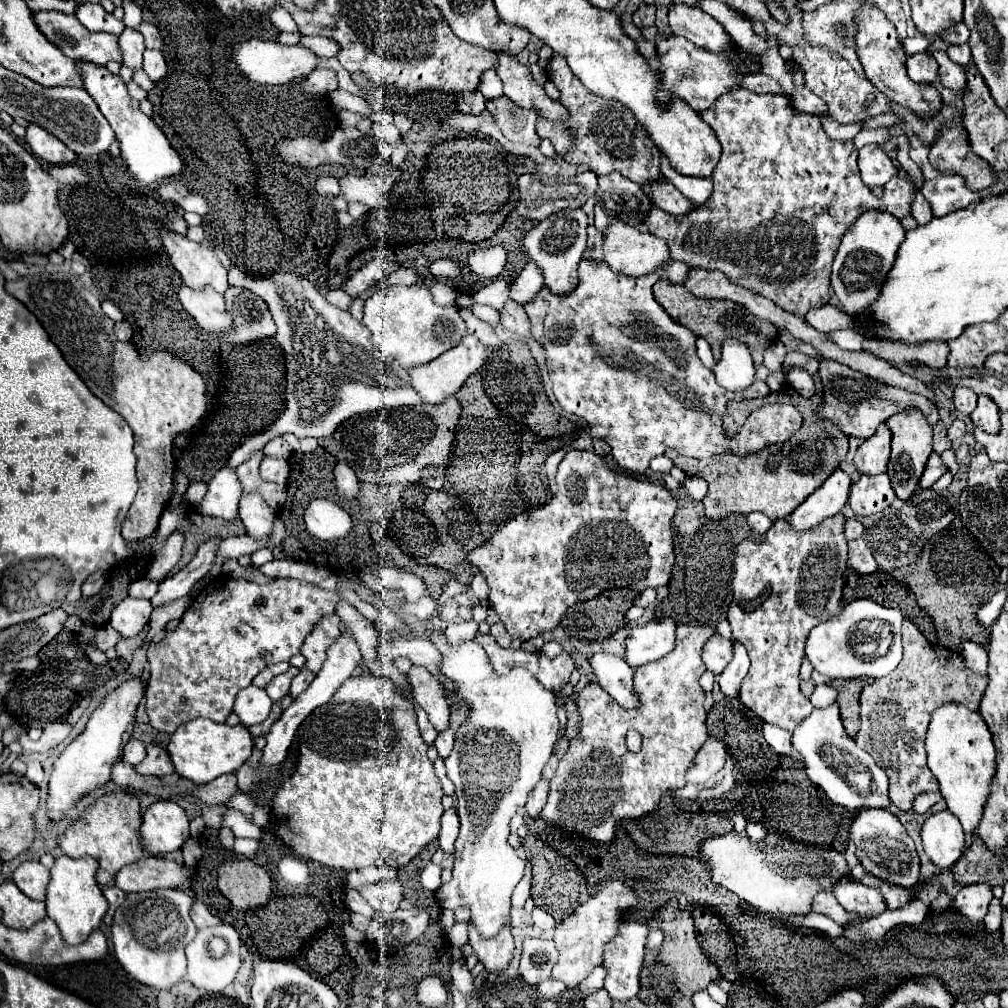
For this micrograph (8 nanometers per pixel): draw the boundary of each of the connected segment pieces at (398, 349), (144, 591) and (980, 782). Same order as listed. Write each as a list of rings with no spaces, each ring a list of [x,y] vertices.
[[[384,286],[384,288],[378,288],[364,304],[362,324],[370,330],[372,344],[382,354],[388,354],[388,356],[396,358],[404,368],[412,368],[412,366],[432,362],[434,358],[438,358],[446,350],[454,348],[462,340],[462,336],[466,334],[466,324],[458,316],[458,308],[456,306],[450,306],[450,308],[436,306],[430,290],[424,288],[424,286]]]
[[[138,578],[128,584],[128,596],[130,598],[152,598],[158,590],[158,584],[150,578]]]
[[[962,704],[940,706],[930,720],[926,736],[928,768],[940,784],[940,792],[948,810],[958,816],[964,832],[974,832],[984,814],[984,804],[990,794],[990,782],[996,774],[996,748],[992,734],[978,712]]]

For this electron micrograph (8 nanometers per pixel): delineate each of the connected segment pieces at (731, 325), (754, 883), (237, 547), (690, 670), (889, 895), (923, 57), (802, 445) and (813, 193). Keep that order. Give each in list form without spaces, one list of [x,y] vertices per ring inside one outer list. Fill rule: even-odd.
[[[660,278],[654,284],[654,298],[656,302],[672,316],[672,320],[680,322],[682,326],[686,326],[688,330],[692,330],[696,336],[702,336],[708,340],[708,344],[712,346],[712,350],[716,354],[720,354],[722,342],[728,338],[736,338],[740,342],[744,342],[752,354],[754,366],[760,368],[762,366],[762,354],[764,350],[778,338],[778,330],[774,324],[754,318],[744,306],[734,304],[730,300],[702,300],[692,296],[692,292],[680,284],[672,284],[668,278]]]
[[[730,832],[730,834],[722,834],[716,838],[708,838],[704,840],[702,848],[700,848],[704,860],[712,866],[712,880],[724,888],[728,888],[730,892],[738,894],[738,897],[748,902],[750,906],[756,906],[756,909],[762,913],[774,914],[794,914],[794,916],[806,916],[812,912],[812,898],[820,892],[820,890],[834,890],[834,884],[842,878],[850,878],[848,874],[848,866],[842,860],[842,854],[836,850],[826,850],[826,848],[818,848],[818,846],[810,846],[810,844],[802,844],[802,842],[794,842],[794,840],[784,840],[778,834],[766,834],[764,842],[752,844],[746,836]]]
[[[248,534],[223,539],[219,544],[210,573],[213,575],[220,574],[225,561],[238,559],[246,554],[250,555],[258,548],[260,548],[260,544],[256,540],[252,540],[252,538],[248,538]]]
[[[688,624],[678,626],[674,650],[664,658],[660,658],[660,664],[656,662],[646,664],[638,667],[634,673],[634,689],[640,700],[638,708],[624,710],[598,684],[588,684],[584,690],[578,692],[578,708],[582,718],[580,738],[570,740],[570,748],[562,756],[556,776],[550,780],[548,802],[542,810],[542,820],[546,822],[546,826],[552,826],[556,830],[566,828],[566,834],[580,834],[594,844],[610,844],[614,842],[616,822],[628,818],[634,820],[648,812],[654,812],[664,792],[674,792],[686,784],[684,780],[686,768],[690,766],[700,746],[708,740],[704,724],[706,722],[704,690],[700,688],[698,680],[706,672],[706,666],[700,660],[700,650],[710,636],[712,636],[712,626],[688,626]],[[628,726],[638,730],[642,736],[640,752],[630,752],[626,748],[626,734],[630,730]]]
[[[878,884],[874,888],[880,888],[880,892],[884,894],[884,900],[886,900],[886,904],[888,904],[890,910],[894,910],[898,906],[904,906],[906,902],[912,900],[912,894],[908,894],[906,890],[900,890],[900,888],[892,888],[888,884]]]
[[[918,52],[906,60],[908,76],[918,84],[934,84],[938,78],[938,62],[928,52]]]
[[[815,374],[813,380],[816,392],[812,398],[804,398],[792,386],[784,386],[780,392],[770,394],[764,400],[744,400],[744,402],[730,402],[724,414],[724,432],[738,432],[742,426],[742,420],[748,418],[752,410],[766,402],[786,402],[796,406],[796,410],[802,414],[804,422],[802,428],[782,444],[772,444],[766,446],[764,450],[758,450],[756,454],[748,456],[738,456],[738,454],[720,454],[716,458],[708,460],[696,460],[696,458],[686,458],[680,456],[674,450],[668,450],[666,456],[672,458],[672,462],[686,472],[686,476],[698,476],[708,482],[708,494],[702,500],[704,502],[704,512],[710,520],[722,520],[728,518],[730,514],[748,514],[748,512],[762,512],[770,520],[780,520],[786,518],[790,512],[794,512],[816,488],[820,488],[826,478],[838,468],[838,464],[846,458],[848,454],[848,436],[840,432],[832,422],[818,422],[814,418],[816,406],[822,402],[823,384],[820,376]]]
[[[730,90],[704,110],[700,118],[716,132],[722,144],[720,162],[712,172],[714,194],[706,204],[696,204],[696,210],[684,214],[684,218],[652,208],[644,222],[648,232],[668,242],[674,260],[692,268],[720,270],[732,282],[772,300],[796,316],[804,318],[810,308],[828,304],[830,270],[842,236],[864,210],[880,206],[880,200],[860,178],[856,166],[858,150],[854,144],[830,140],[818,118],[810,114],[796,116],[788,98],[782,94]]]

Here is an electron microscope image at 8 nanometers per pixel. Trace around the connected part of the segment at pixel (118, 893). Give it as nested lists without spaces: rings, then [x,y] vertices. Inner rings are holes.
[[[110,886],[110,888],[104,888],[104,896],[106,896],[106,900],[110,902],[110,908],[108,908],[106,916],[104,916],[104,922],[110,926],[110,924],[112,924],[112,918],[114,918],[114,912],[116,912],[116,908],[124,902],[126,894],[124,894],[120,888]]]

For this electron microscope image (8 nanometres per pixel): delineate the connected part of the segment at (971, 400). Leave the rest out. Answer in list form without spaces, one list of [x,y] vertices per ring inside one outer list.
[[[956,388],[954,390],[954,406],[958,412],[962,412],[966,416],[972,414],[972,410],[976,408],[976,398],[978,396],[968,388]]]

